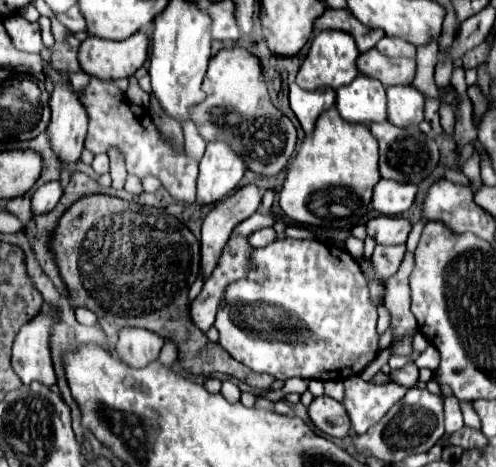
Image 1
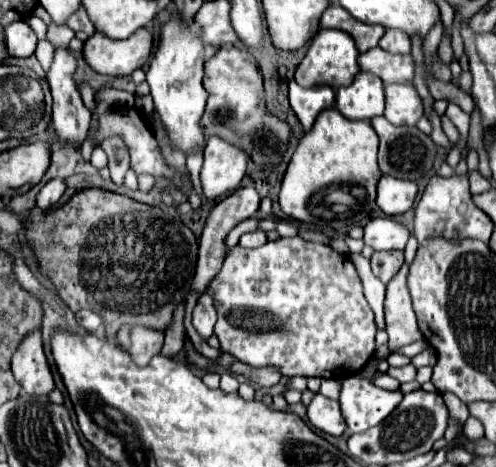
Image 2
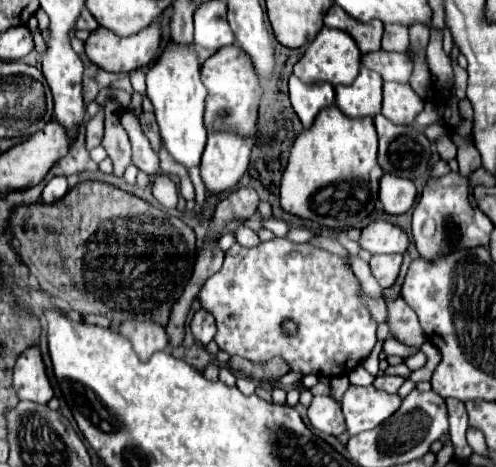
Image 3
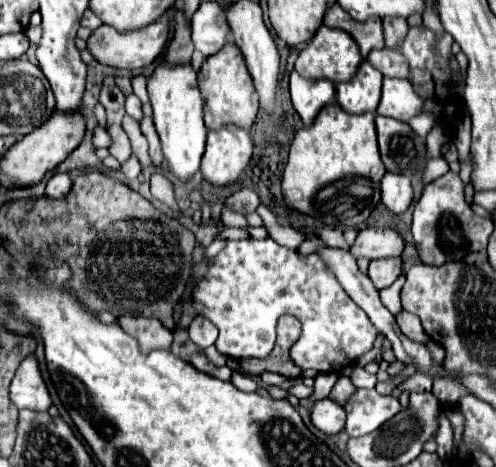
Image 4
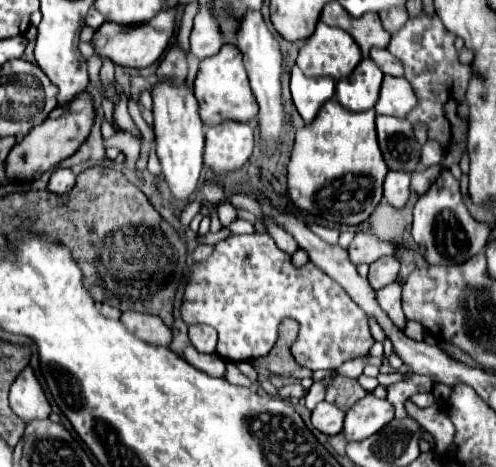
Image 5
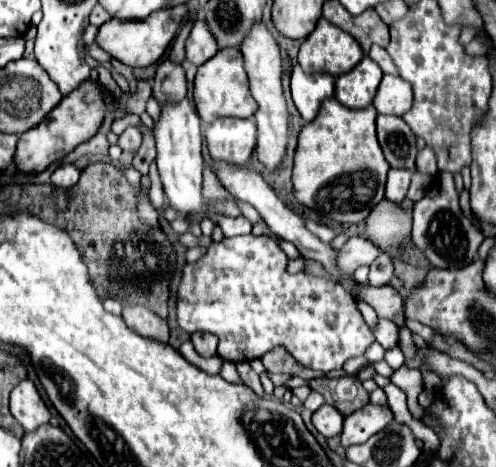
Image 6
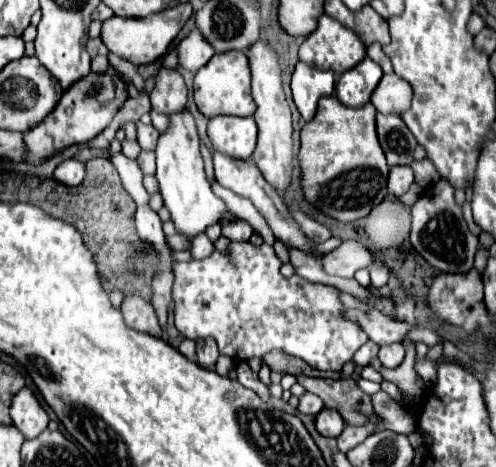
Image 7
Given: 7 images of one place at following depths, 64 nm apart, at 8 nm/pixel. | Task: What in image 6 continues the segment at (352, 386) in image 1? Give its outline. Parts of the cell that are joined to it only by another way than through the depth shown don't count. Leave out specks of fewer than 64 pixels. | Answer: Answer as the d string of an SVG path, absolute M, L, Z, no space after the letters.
M370 402L364 408L360 408L360 412L352 412L352 416L344 418L344 430L340 434L342 446L348 448L352 444L366 442L370 436L380 432L390 422L392 422L390 408Z

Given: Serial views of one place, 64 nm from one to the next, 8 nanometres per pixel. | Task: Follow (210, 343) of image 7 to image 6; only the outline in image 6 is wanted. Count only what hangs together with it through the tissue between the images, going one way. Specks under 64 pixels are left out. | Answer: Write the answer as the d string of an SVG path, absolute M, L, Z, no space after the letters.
M194 332L192 334L192 344L196 348L196 352L204 358L210 358L216 354L216 346L218 346L218 340L216 336L212 336L210 332Z

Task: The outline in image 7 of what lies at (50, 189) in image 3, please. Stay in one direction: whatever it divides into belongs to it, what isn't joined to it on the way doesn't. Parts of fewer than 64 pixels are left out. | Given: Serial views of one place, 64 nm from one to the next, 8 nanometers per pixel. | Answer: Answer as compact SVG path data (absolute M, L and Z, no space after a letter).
M64 160L56 170L54 170L54 180L58 180L64 186L78 186L84 180L84 164L78 160Z

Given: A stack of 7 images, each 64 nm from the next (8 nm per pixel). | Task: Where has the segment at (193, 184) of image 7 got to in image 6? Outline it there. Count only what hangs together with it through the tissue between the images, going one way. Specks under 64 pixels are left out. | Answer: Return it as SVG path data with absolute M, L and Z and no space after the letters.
M188 98L180 102L160 104L160 118L154 124L154 134L156 134L156 152L158 152L156 164L158 164L164 192L172 208L192 218L196 216L204 218L206 212L214 212L214 214L222 212L234 218L242 215L240 208L234 202L226 202L226 200L210 202L202 196L202 168L204 168L202 130L200 130L200 118L194 110L194 104Z

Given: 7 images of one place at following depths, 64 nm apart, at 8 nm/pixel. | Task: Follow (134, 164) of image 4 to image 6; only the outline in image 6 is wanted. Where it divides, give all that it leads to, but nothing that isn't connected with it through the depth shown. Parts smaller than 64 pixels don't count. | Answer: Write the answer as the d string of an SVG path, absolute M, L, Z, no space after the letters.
M128 126L128 128L118 136L118 146L120 146L122 150L132 152L132 154L138 152L140 142L142 142L142 136L140 136L140 130L138 130L136 126Z

